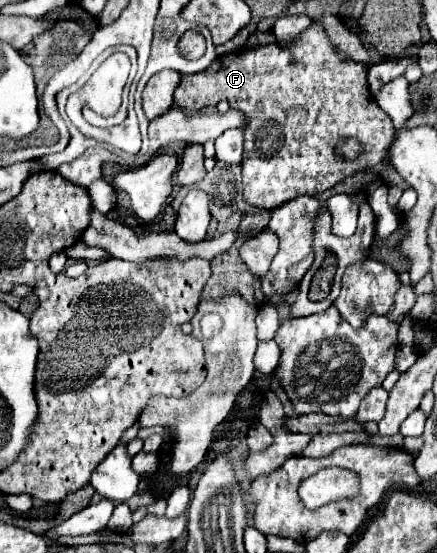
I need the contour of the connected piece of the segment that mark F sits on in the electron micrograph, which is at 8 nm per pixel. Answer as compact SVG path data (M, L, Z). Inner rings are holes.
M313 22L313 24L301 34L301 40L299 40L297 44L293 44L293 48L269 44L269 46L259 46L259 48L245 50L245 52L239 52L239 54L229 54L229 56L225 56L225 58L219 58L219 60L217 60L211 68L207 68L205 72L199 72L199 74L183 74L181 80L179 80L179 86L177 86L177 90L175 90L175 104L177 104L179 108L187 108L187 110L201 110L201 108L205 108L205 106L216 106L221 100L229 100L231 108L241 110L241 112L245 112L245 114L249 116L249 124L245 126L245 154L243 154L243 162L241 162L241 166L243 166L243 198L245 198L247 204L257 206L257 208L277 208L277 206L281 206L283 202L293 200L293 198L297 198L297 196L317 196L317 194L321 194L321 192L333 188L335 184L343 182L345 178L355 176L355 174L359 174L361 170L369 168L369 164L381 164L383 154L385 154L387 146L391 144L393 132L395 132L393 120L391 120L385 112L381 112L381 108L379 108L379 106L375 104L375 100L373 100L373 94L371 94L369 84L367 84L367 68L365 68L363 64L359 64L359 62L347 58L345 54L341 54L341 52L333 46L333 42L331 42L331 38L329 38L329 34L325 32L325 28L323 28L321 22ZM345 138L355 138L355 140L359 140L361 146L363 146L361 154L359 154L357 158L353 158L353 160L347 160L347 158L343 160L341 156L337 156L337 144L339 144L341 140L345 140Z

